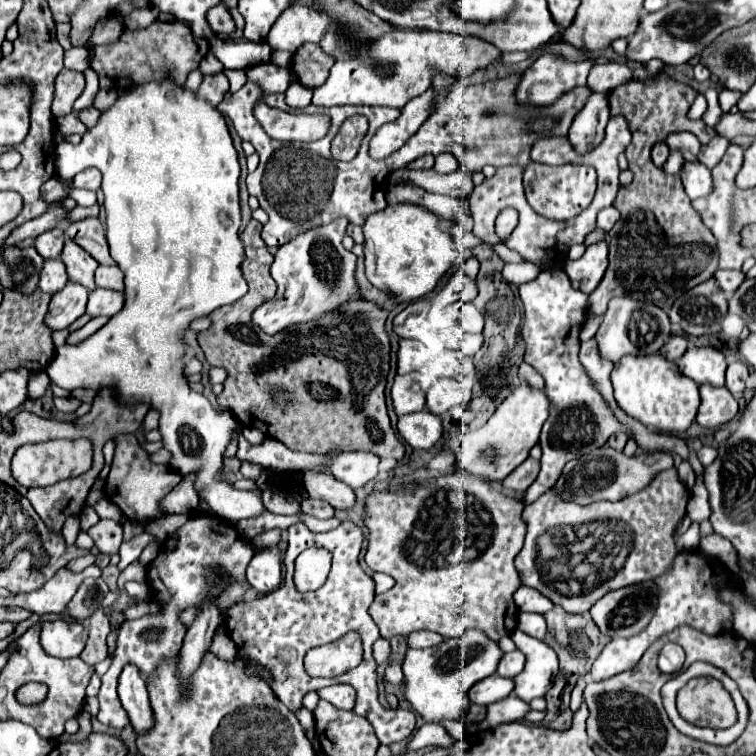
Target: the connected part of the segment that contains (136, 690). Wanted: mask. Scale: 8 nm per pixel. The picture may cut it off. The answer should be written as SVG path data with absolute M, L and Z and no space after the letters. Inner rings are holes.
M127 665L119 677L119 699L129 713L131 725L137 735L145 735L153 729L153 707L149 703L147 683L139 675L135 665Z

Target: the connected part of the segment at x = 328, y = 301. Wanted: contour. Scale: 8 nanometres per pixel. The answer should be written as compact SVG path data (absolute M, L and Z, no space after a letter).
M333 219L333 223L297 235L297 239L277 249L271 265L271 277L277 281L277 295L253 313L253 321L265 333L281 333L293 325L323 319L325 315L339 311L345 303L363 299L355 281L357 257L343 247L347 225L347 219Z

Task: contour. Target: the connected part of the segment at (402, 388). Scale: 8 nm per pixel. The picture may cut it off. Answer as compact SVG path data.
M395 375L391 387L391 401L397 415L425 409L425 393L421 389L413 391L413 379L409 375Z

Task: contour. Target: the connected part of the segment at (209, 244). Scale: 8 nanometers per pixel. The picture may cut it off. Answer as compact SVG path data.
M171 81L145 83L119 97L109 111L101 113L99 123L83 135L79 145L71 145L66 140L57 145L55 170L63 179L71 179L91 165L103 173L101 189L105 193L107 243L111 257L125 273L125 305L79 345L57 347L45 371L53 383L67 391L101 391L111 387L121 405L147 403L159 411L159 431L165 449L173 453L171 467L181 475L197 471L195 489L205 493L207 505L219 517L229 521L259 517L265 511L261 489L239 491L217 475L223 465L223 451L231 435L239 429L239 423L231 413L217 413L207 397L189 387L189 379L183 373L187 351L185 331L191 321L207 317L217 307L235 303L247 291L247 281L241 273L245 249L239 237L239 161L227 123L207 101L197 99L195 93Z

